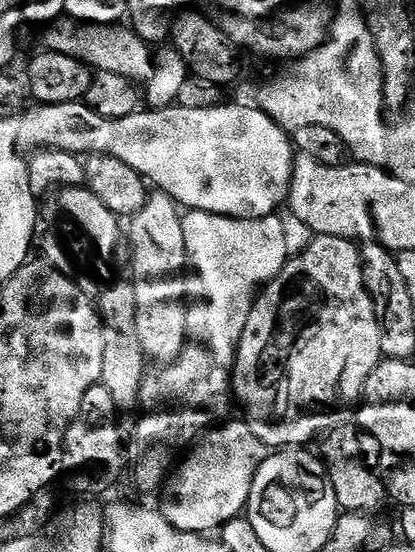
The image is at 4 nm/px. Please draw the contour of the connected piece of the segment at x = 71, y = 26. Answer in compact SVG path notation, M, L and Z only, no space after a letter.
M63 17L53 22L44 34L43 49L49 54L74 56L74 60L82 60L93 72L122 76L137 84L147 83L152 74L154 50L151 45L135 34L124 24L103 26L97 22L80 22L76 18Z

